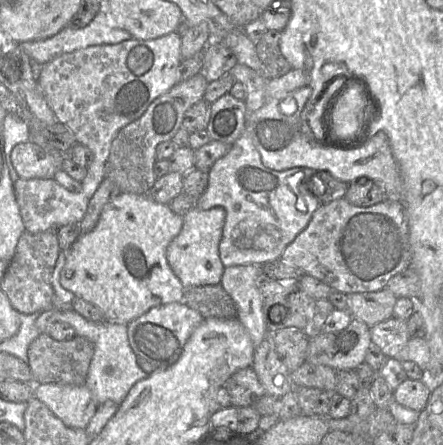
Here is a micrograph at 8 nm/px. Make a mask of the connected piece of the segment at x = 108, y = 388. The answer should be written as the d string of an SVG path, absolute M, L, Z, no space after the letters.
M73 309L58 311L57 321L71 325L76 335L87 338L94 346L85 385L98 404L110 400L120 405L131 387L148 376L137 364L137 358L128 342L126 325L107 320L94 323L88 321Z

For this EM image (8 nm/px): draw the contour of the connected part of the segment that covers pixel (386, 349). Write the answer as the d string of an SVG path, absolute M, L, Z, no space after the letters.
M395 316L382 321L370 329L372 343L389 358L405 361L405 348L411 338L407 320Z

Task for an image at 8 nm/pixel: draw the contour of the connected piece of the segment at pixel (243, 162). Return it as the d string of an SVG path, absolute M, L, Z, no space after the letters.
M246 129L244 130L232 144L231 150L218 159L208 171L207 189L195 201L195 206L201 210L220 206L226 211L223 234L219 244L219 256L225 267L262 266L281 257L285 248L307 227L313 213L321 206L318 198L308 189L308 182L316 172L307 167L295 167L282 171L266 167L262 163L261 155L255 148L249 133Z

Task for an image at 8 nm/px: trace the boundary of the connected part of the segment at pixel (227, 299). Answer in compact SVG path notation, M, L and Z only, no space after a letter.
M220 283L185 289L181 303L198 311L204 318L237 318L236 304Z

